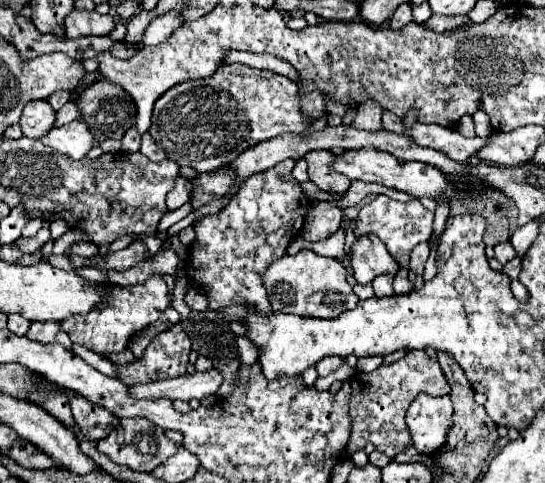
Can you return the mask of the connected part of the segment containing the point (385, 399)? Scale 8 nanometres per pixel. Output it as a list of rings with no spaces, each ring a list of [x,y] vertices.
[[[410,351],[404,359],[396,361],[396,363],[388,363],[388,365],[382,365],[378,367],[376,371],[372,373],[354,373],[352,379],[350,379],[350,385],[352,385],[352,397],[350,397],[350,417],[352,417],[352,435],[350,435],[350,441],[346,445],[346,453],[348,457],[358,451],[358,449],[364,449],[366,443],[372,443],[376,447],[376,451],[380,453],[386,453],[390,459],[394,459],[400,451],[404,451],[406,447],[412,445],[412,437],[410,437],[410,431],[408,431],[408,425],[406,425],[406,411],[410,407],[410,403],[420,395],[420,393],[426,393],[430,397],[444,397],[450,393],[450,385],[438,365],[436,359],[430,359],[424,351]]]

